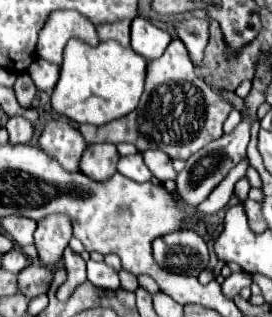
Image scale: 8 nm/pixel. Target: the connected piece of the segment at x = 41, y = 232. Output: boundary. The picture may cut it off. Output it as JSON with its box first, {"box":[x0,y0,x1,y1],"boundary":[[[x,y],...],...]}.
{"box":[35,216,71,266],"boundary":[[[45,216],[37,220],[35,230],[35,246],[39,250],[39,260],[45,266],[57,264],[63,258],[63,250],[69,244],[71,232],[71,220],[67,216]]]}

